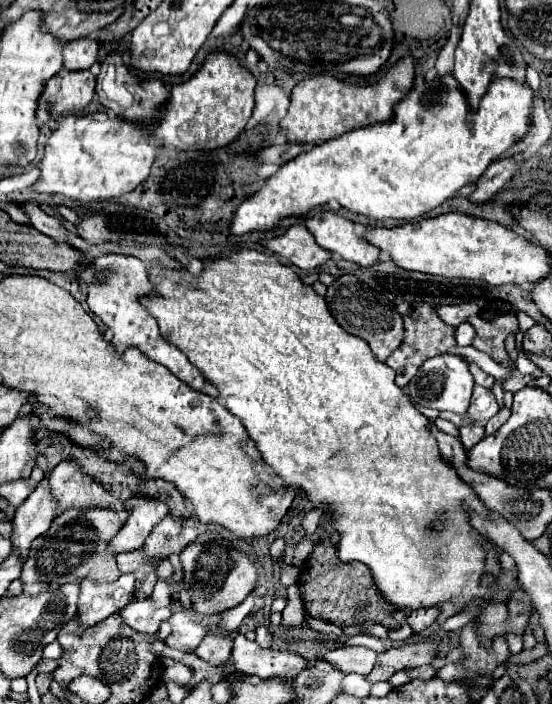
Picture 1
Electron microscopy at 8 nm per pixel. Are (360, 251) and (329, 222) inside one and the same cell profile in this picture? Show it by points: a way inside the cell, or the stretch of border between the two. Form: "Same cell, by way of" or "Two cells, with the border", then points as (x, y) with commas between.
Same cell, by way of (347, 236)

